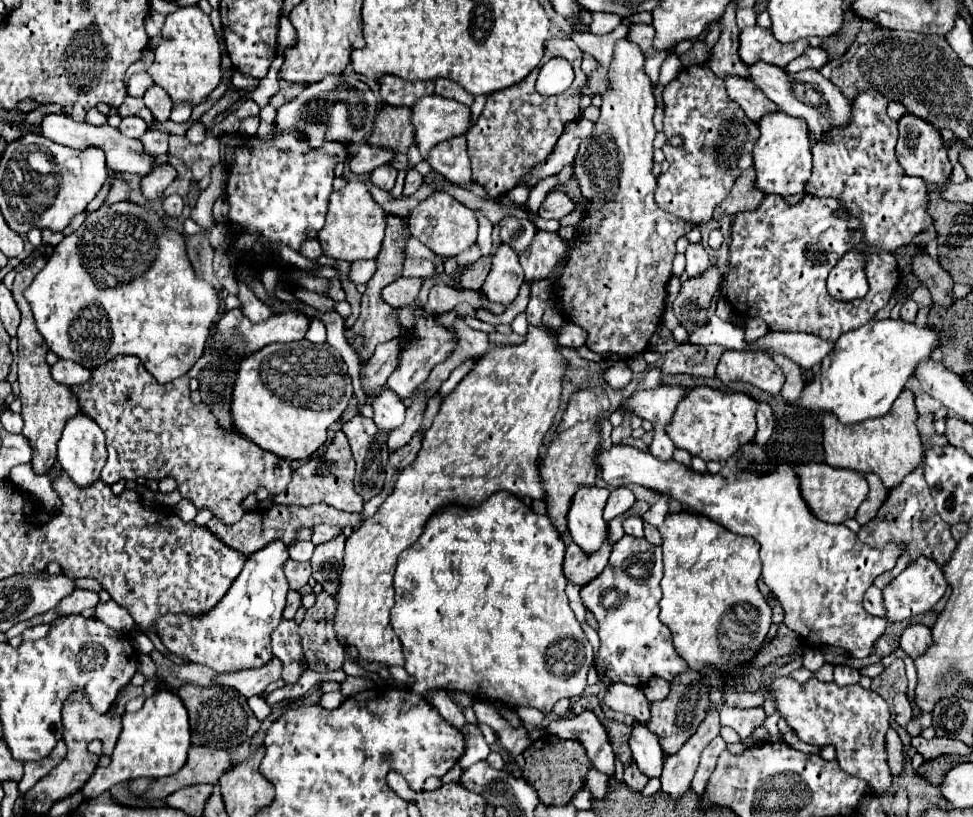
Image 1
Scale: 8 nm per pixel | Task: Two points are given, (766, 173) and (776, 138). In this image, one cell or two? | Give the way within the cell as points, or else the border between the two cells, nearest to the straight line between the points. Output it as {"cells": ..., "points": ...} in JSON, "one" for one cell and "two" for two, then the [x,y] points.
{"cells":"one","points":[[773,156]]}

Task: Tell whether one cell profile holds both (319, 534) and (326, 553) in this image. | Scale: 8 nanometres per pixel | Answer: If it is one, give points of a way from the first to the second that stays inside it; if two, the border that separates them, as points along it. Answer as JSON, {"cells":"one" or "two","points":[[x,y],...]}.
{"cells":"two","points":[[316,547],[320,546],[321,544],[329,543],[331,540],[337,539],[341,534],[343,534]]}

